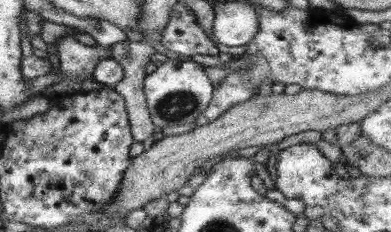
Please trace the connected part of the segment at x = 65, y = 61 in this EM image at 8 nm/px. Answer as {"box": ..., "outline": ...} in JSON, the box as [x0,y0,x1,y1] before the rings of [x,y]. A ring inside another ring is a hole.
{"box":[56,33,110,81],"outline":[[[69,33],[58,39],[56,54],[65,79],[73,81],[89,79],[100,60],[110,57],[110,53],[102,45],[83,44],[77,40],[75,34]]]}

